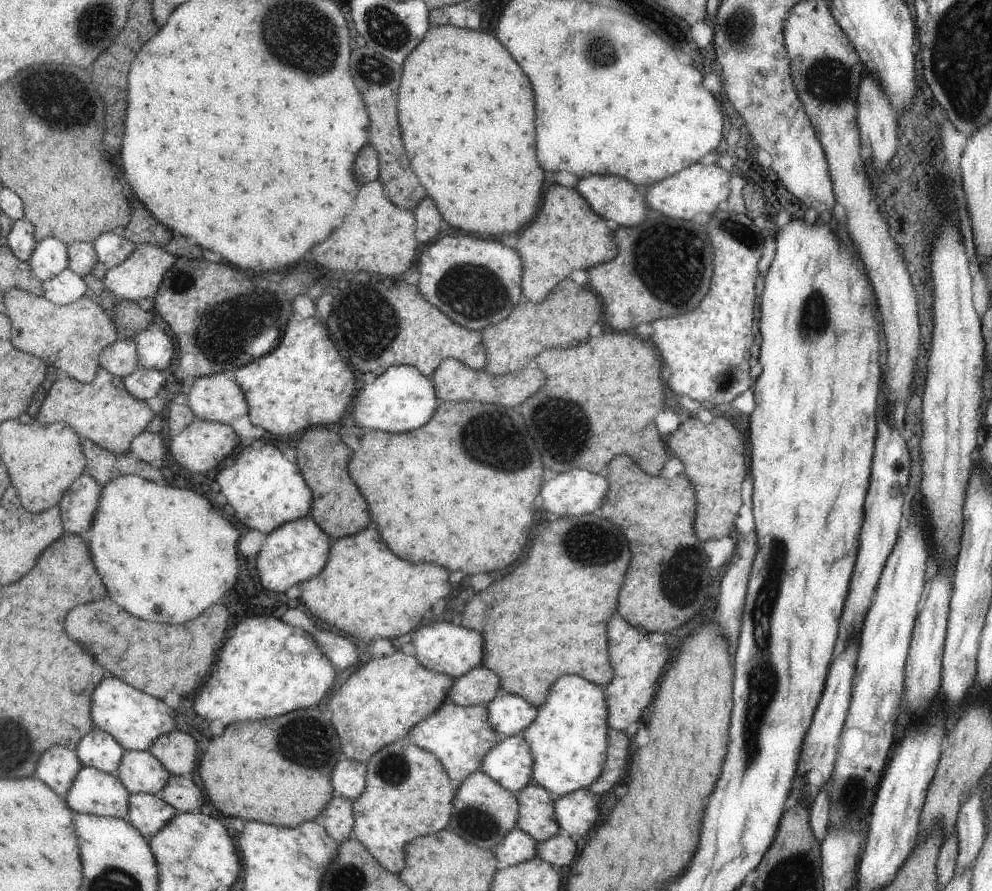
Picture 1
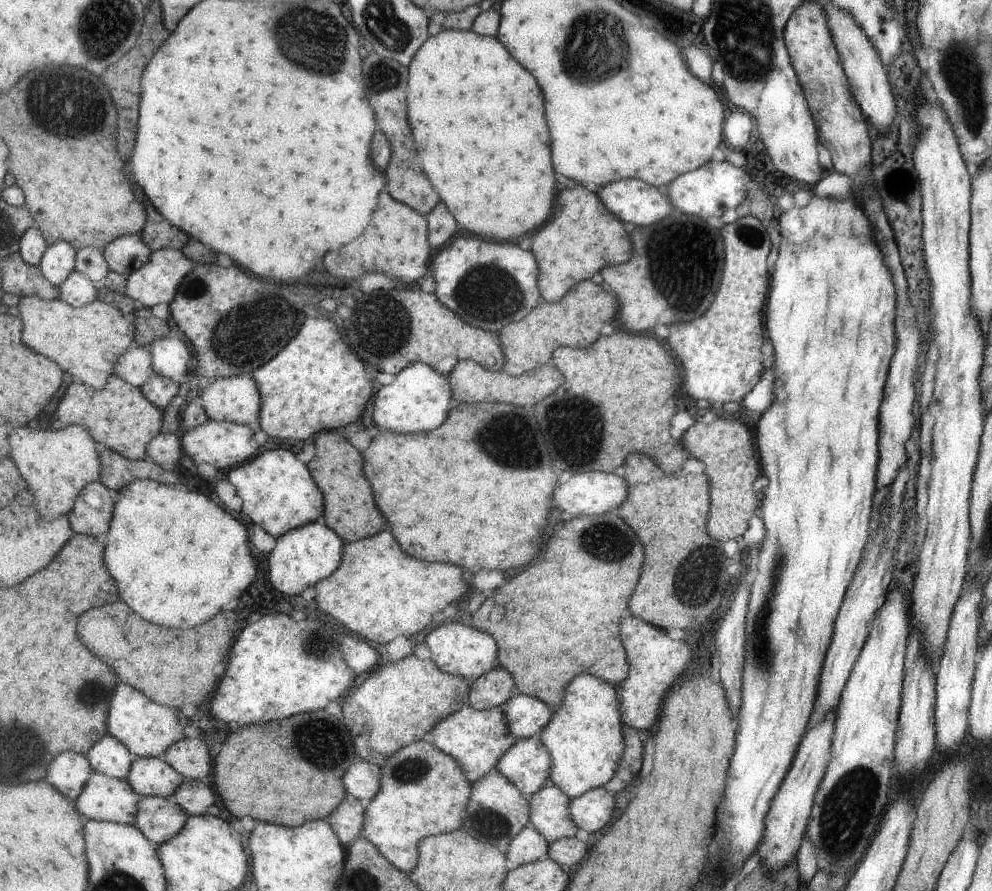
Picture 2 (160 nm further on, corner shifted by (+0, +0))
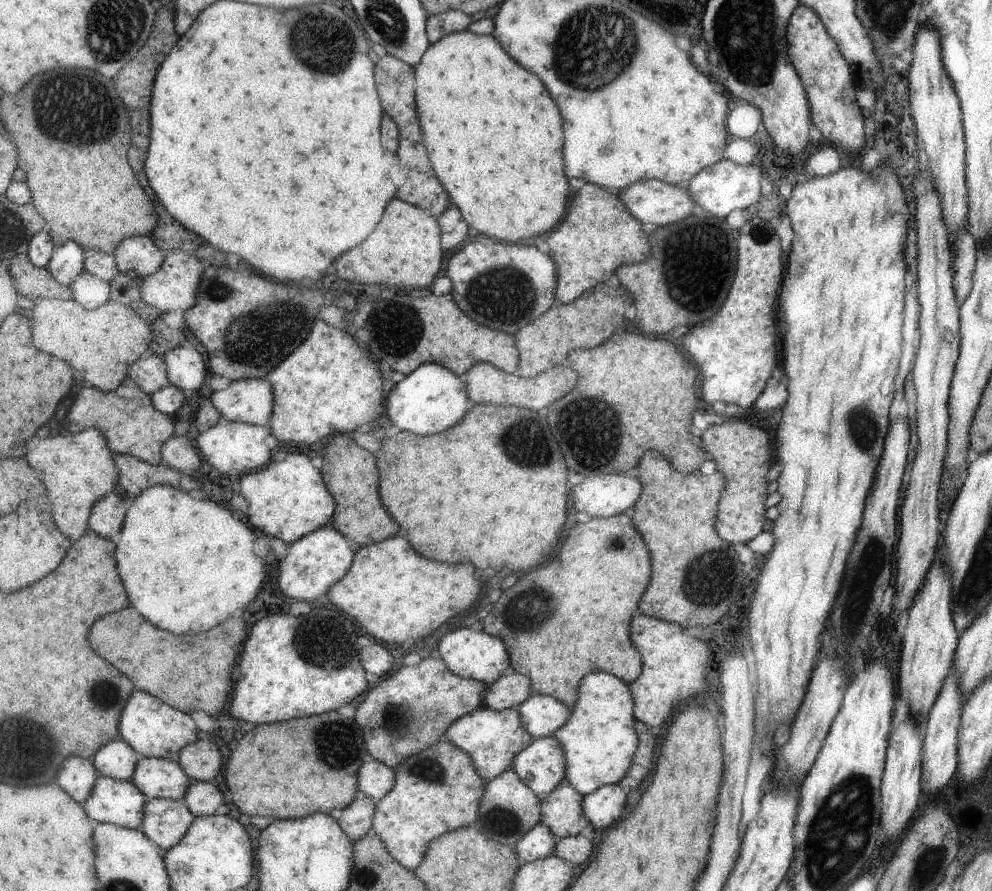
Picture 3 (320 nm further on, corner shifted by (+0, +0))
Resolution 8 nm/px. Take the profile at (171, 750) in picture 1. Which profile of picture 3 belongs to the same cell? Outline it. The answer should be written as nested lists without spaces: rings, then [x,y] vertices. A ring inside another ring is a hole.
[[[198,740],[185,747],[177,758],[185,772],[195,780],[214,782],[223,768],[223,756],[215,742]]]

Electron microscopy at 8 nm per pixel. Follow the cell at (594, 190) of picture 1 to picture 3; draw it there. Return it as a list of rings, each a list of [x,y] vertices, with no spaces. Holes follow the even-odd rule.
[[[657,179],[630,184],[617,196],[630,215],[641,224],[665,226],[691,214],[694,202],[684,185],[672,185]]]

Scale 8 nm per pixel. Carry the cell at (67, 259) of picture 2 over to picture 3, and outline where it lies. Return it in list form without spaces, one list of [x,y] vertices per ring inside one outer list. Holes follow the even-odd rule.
[[[69,241],[58,247],[49,263],[48,269],[61,284],[72,286],[85,272],[85,263],[89,252],[77,241]]]

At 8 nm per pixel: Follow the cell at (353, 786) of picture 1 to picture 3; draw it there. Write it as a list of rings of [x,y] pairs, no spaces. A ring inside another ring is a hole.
[[[373,760],[365,762],[365,768],[361,768],[361,795],[369,795],[380,801],[389,794],[389,790],[395,782],[392,766]]]

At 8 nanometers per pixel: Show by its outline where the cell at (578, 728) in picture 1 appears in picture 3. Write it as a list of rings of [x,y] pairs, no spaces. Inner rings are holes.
[[[593,672],[591,676],[584,676],[579,684],[578,698],[571,709],[570,718],[563,727],[553,734],[565,752],[566,770],[564,782],[569,783],[582,796],[596,791],[599,787],[611,783],[618,783],[627,768],[631,765],[631,756],[635,756],[638,747],[636,732],[636,719],[634,716],[634,700],[631,695],[629,683],[613,676],[608,672]]]

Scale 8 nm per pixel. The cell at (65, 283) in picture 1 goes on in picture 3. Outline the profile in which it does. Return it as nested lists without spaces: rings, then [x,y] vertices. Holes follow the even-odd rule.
[[[83,272],[71,288],[76,294],[75,300],[89,310],[99,308],[111,300],[112,286],[110,282],[89,272]]]

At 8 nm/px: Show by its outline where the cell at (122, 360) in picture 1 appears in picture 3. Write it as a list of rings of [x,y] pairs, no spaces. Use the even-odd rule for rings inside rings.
[[[147,350],[141,359],[132,364],[128,377],[131,377],[150,395],[171,384],[166,358],[163,355],[153,354],[150,350]]]

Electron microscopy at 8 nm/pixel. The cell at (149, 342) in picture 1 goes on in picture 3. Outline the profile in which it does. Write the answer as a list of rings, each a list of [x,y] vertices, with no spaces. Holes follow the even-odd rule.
[[[181,345],[167,351],[165,355],[168,377],[171,384],[183,390],[201,390],[207,380],[207,362],[203,354],[194,347]]]

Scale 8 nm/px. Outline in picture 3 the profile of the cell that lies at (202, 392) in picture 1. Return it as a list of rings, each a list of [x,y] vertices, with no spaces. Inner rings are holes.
[[[243,379],[232,381],[226,389],[215,391],[211,402],[230,421],[270,425],[276,408],[276,396],[269,380]]]

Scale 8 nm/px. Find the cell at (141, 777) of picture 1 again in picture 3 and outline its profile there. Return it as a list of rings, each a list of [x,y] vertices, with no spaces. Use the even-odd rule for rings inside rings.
[[[143,757],[136,768],[136,774],[132,780],[151,799],[183,800],[189,787],[195,784],[178,760],[160,759],[157,757]]]

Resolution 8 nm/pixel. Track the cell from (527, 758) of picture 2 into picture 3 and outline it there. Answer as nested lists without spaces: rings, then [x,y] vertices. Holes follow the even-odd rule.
[[[553,736],[537,737],[515,756],[511,768],[528,787],[542,797],[564,782],[566,760],[562,744]]]

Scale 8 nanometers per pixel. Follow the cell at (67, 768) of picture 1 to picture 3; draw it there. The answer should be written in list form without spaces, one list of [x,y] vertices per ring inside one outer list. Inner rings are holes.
[[[69,757],[60,768],[55,782],[61,785],[76,801],[87,802],[96,786],[99,772],[92,759]]]

